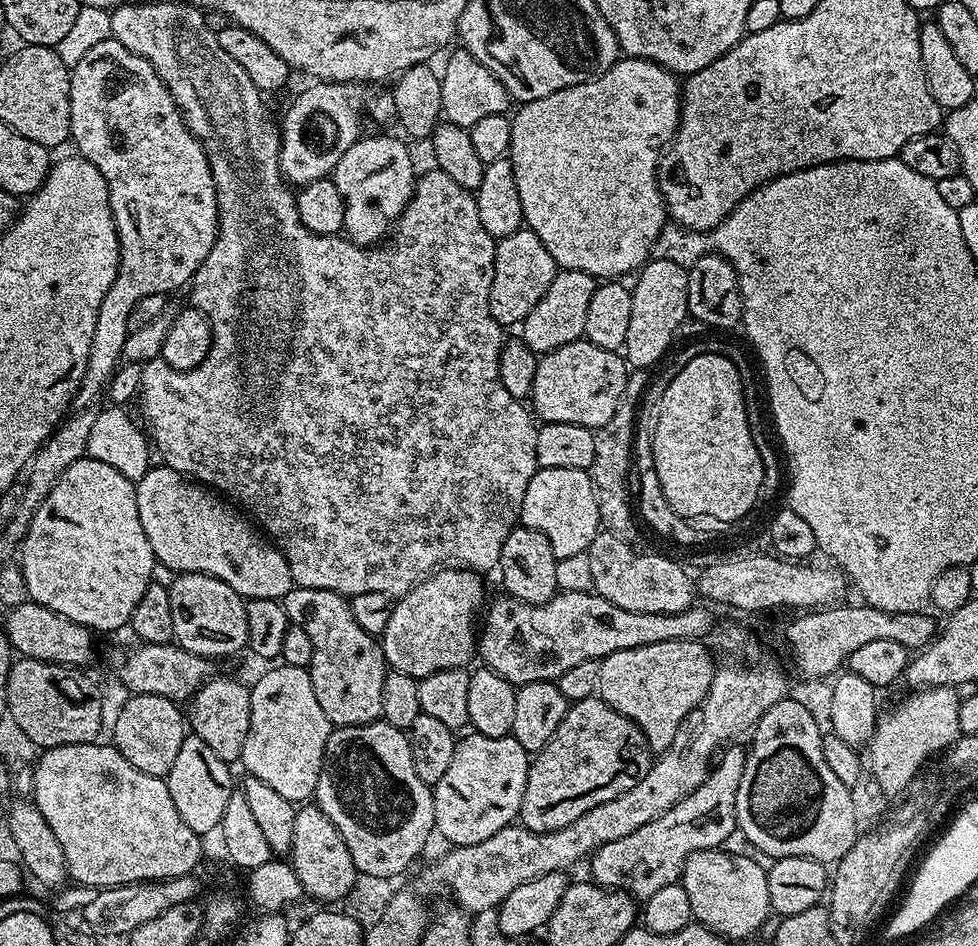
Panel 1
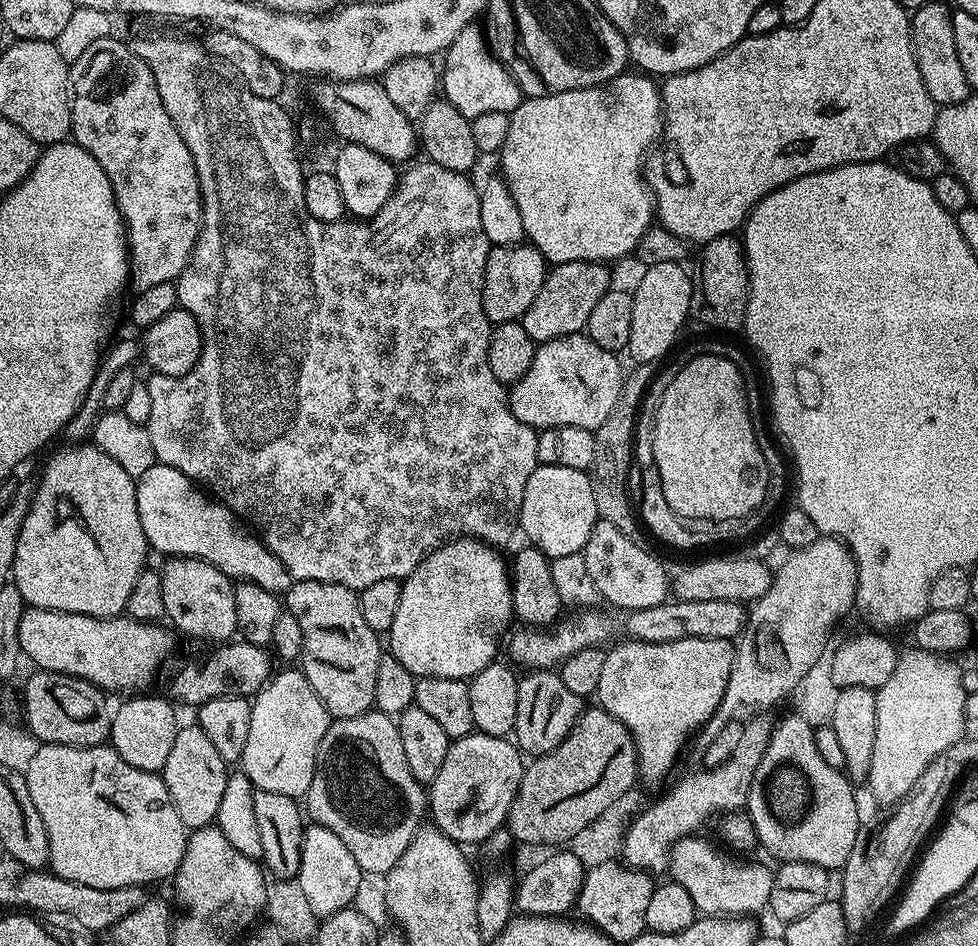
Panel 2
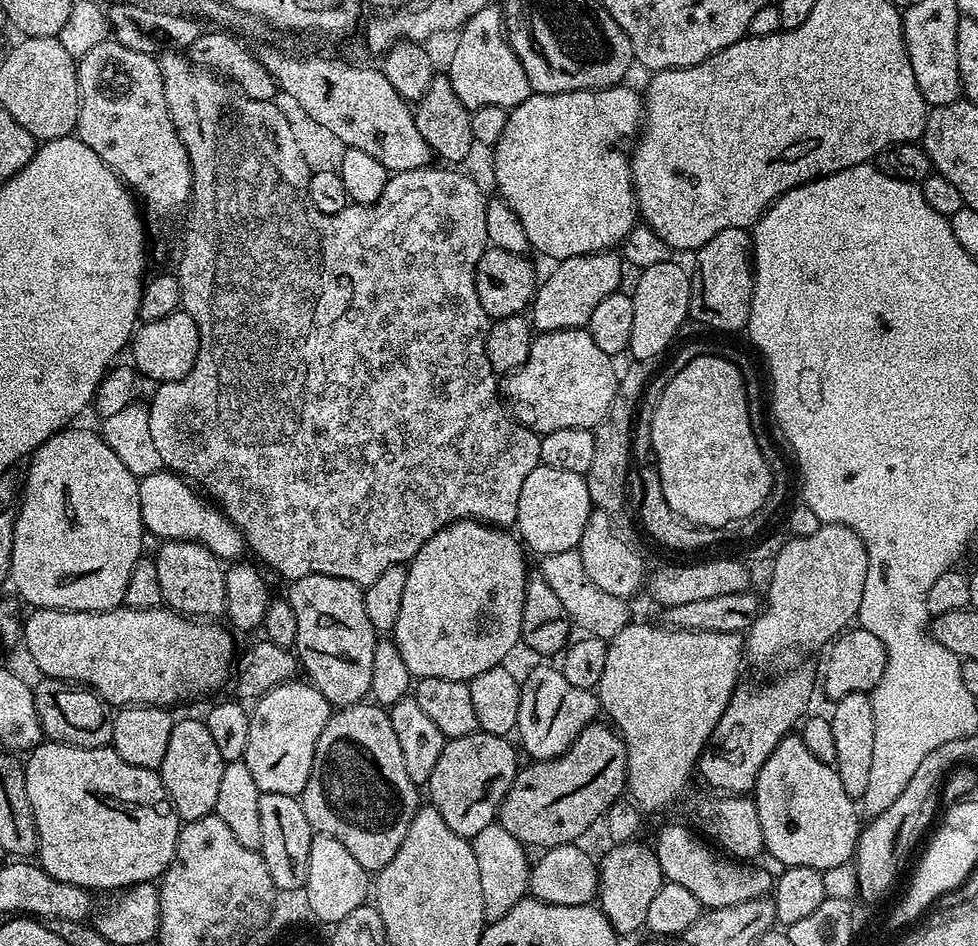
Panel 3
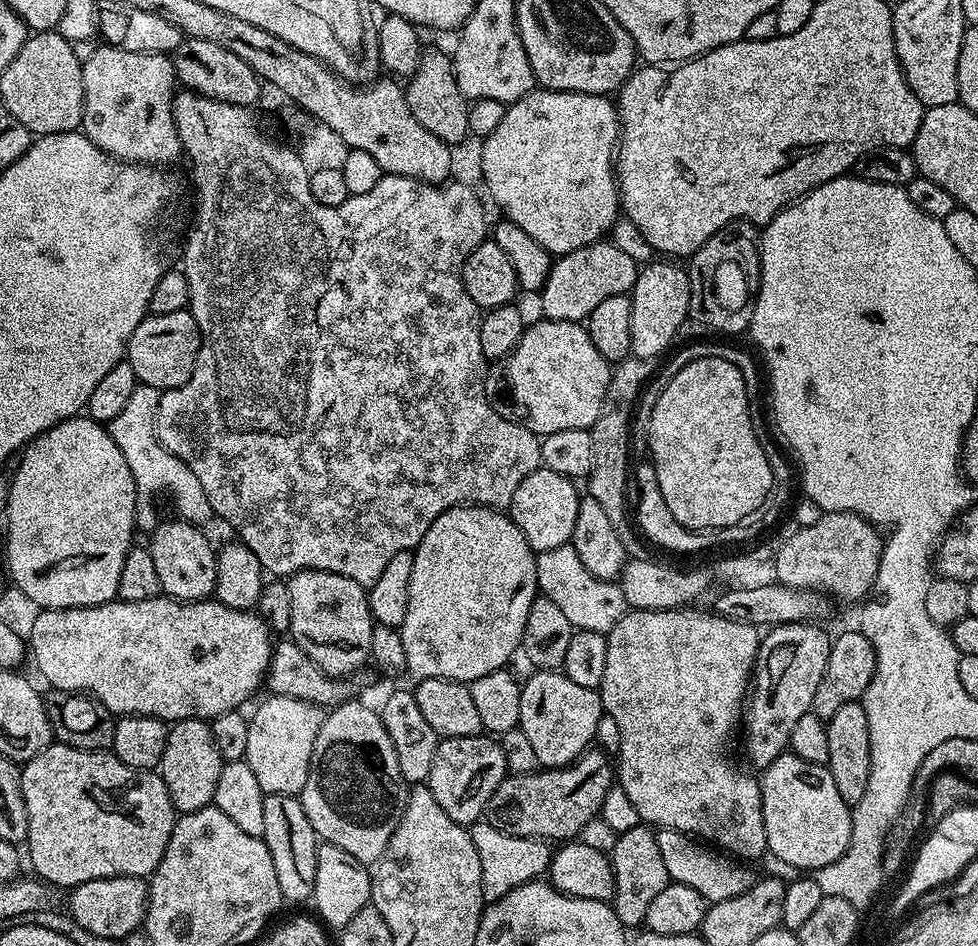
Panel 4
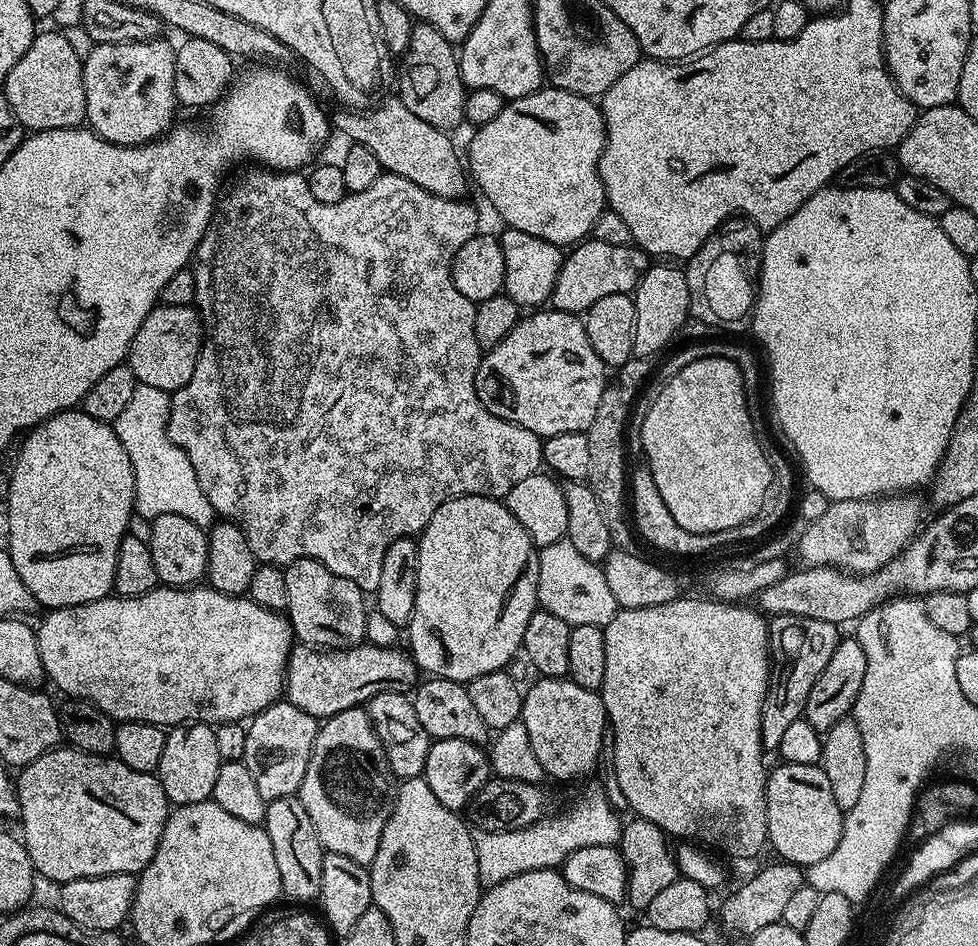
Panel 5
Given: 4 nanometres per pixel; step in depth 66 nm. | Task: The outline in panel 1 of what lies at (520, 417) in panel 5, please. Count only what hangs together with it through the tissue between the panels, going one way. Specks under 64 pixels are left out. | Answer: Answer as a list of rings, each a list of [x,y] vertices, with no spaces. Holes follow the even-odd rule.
[[[586,339],[558,346],[558,350],[545,352],[538,359],[530,397],[531,411],[546,424],[566,422],[593,430],[601,428],[614,418],[614,410],[618,410],[629,371],[629,365],[619,351],[594,346]]]

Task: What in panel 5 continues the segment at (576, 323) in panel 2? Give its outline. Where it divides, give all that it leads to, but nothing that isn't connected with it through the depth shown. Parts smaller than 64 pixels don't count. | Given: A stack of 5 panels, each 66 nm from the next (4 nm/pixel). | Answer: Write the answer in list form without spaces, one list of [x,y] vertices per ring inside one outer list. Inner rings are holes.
[[[585,239],[565,255],[558,270],[558,280],[554,282],[551,307],[558,312],[583,314],[590,306],[594,306],[594,302],[610,298],[610,294],[635,293],[636,287],[640,285],[642,277],[648,273],[649,267],[648,253],[632,244],[610,246],[610,242]]]

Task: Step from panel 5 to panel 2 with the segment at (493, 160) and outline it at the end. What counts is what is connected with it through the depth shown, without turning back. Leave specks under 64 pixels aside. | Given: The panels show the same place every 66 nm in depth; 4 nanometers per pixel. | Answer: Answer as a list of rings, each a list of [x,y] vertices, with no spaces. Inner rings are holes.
[[[647,74],[628,75],[618,75],[593,88],[524,98],[510,113],[510,131],[498,153],[502,178],[518,202],[527,243],[534,245],[549,265],[620,260],[627,252],[635,253],[642,234],[653,227],[654,201],[642,169],[646,153],[662,136],[660,89]]]

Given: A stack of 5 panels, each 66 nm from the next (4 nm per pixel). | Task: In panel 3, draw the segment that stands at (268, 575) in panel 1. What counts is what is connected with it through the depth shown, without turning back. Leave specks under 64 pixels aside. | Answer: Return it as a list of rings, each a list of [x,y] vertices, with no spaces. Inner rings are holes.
[[[171,470],[152,472],[140,480],[138,498],[144,527],[151,535],[153,532],[157,536],[157,541],[193,540],[195,544],[209,548],[221,562],[239,561],[243,557],[240,555],[246,552],[242,533],[228,521],[219,507],[209,503],[185,477]]]

